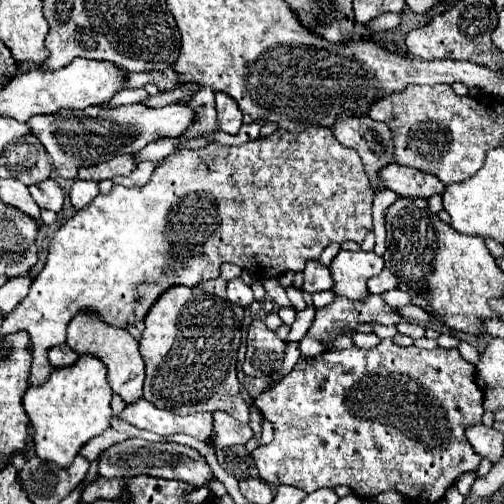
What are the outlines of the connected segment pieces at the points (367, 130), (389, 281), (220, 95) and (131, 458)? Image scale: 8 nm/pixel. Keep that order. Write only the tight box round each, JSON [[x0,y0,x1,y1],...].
[[332,112,394,190],[368,268,398,294],[216,92,242,134],[98,440,214,488]]

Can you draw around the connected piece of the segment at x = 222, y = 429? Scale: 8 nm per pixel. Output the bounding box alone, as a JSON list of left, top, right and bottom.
[208,412,252,446]

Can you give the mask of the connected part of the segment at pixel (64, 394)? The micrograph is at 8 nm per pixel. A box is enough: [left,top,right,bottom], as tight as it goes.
[22,356,112,468]

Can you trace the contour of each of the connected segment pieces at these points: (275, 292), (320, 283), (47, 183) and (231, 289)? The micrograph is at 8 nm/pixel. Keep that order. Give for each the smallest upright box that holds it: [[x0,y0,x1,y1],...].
[[262,278,292,306],[302,260,334,294],[28,178,64,212],[228,278,254,308]]

